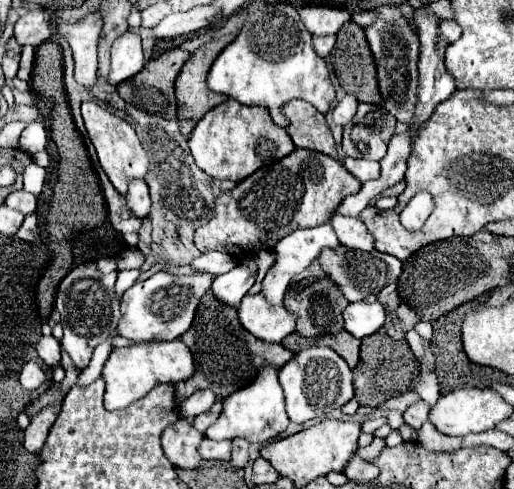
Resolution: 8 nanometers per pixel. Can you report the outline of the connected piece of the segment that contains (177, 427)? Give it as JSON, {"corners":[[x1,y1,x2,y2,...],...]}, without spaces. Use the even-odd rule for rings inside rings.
{"corners":[[184,417,174,421,162,433,162,449,170,463,182,469,196,469,200,463,198,443,204,439,200,431,196,431]]}

